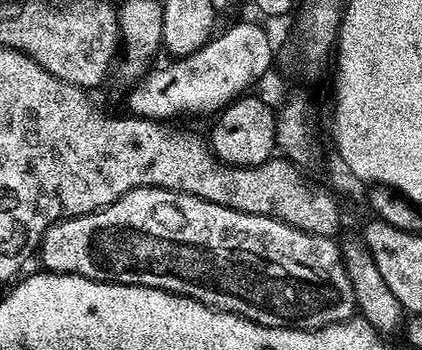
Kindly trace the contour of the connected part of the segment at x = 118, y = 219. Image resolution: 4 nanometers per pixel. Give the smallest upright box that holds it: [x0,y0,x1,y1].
[38,187,357,331]

